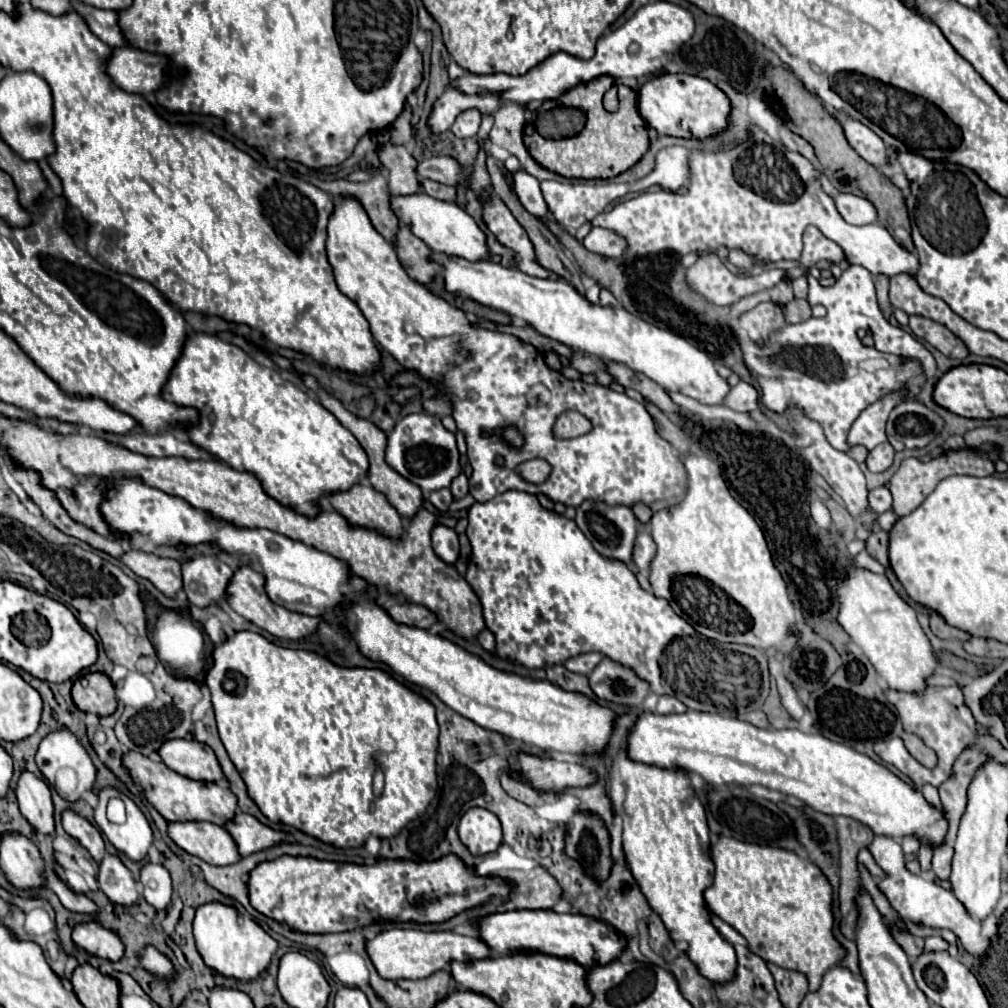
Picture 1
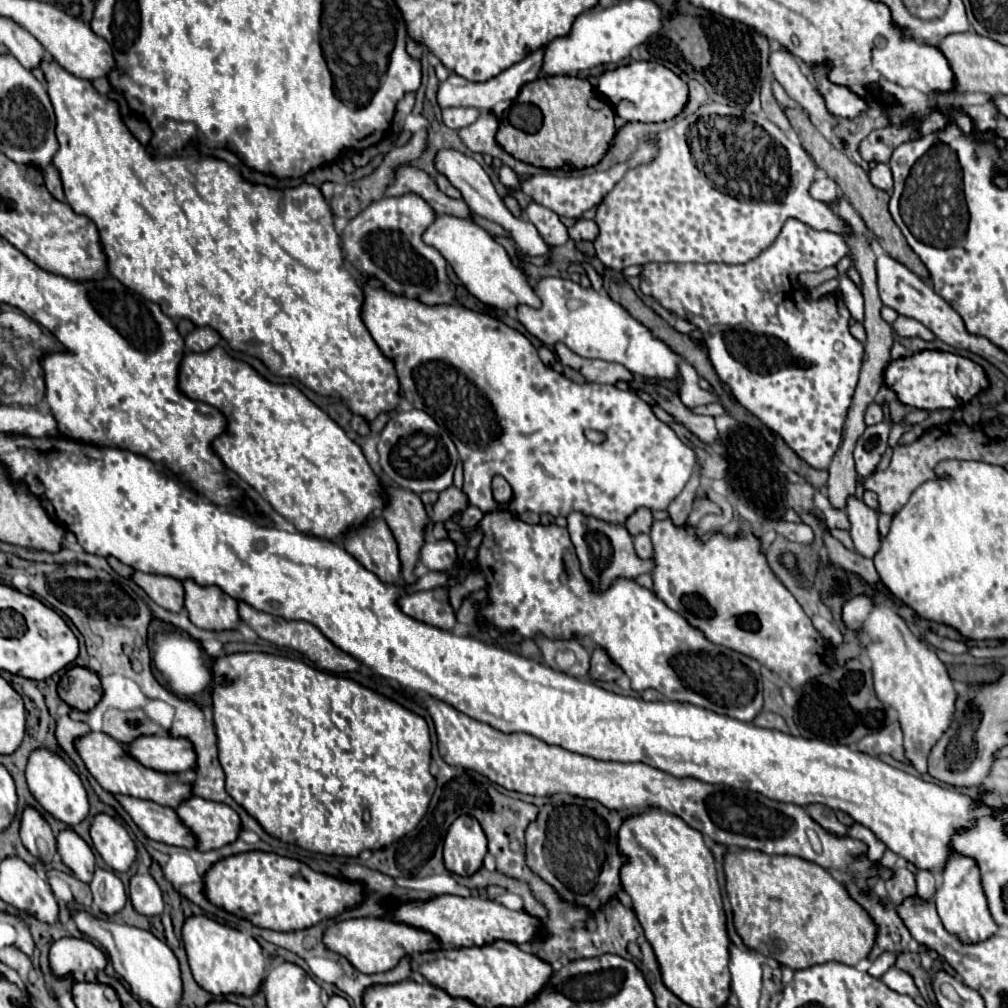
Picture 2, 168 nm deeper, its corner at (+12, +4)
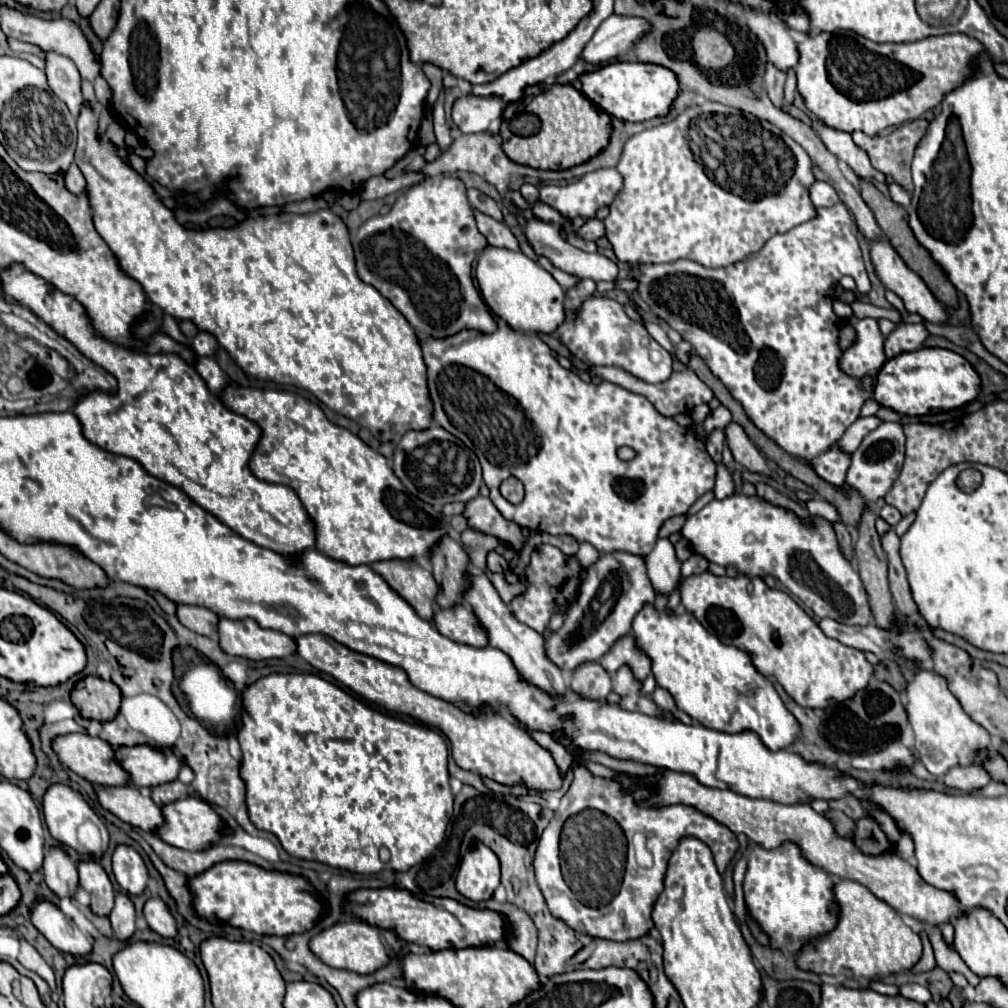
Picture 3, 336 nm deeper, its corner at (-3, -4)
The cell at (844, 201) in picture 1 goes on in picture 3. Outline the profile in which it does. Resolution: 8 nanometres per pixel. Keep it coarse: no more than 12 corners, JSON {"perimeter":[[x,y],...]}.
{"perimeter":[[825,181],[809,187],[815,207],[831,207],[839,203],[839,195]]}

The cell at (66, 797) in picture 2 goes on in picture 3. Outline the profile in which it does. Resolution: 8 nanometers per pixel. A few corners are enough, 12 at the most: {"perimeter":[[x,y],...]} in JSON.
{"perimeter":[[53,785],[43,799],[49,833],[85,855],[77,827],[93,821],[103,851],[109,835],[87,801],[67,785]]}

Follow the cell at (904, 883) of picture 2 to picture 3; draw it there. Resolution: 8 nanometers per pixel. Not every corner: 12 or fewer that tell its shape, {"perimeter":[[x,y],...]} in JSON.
{"perimeter":[[933,929],[933,949],[943,971],[957,971],[977,987],[979,977],[943,943],[941,931]]}

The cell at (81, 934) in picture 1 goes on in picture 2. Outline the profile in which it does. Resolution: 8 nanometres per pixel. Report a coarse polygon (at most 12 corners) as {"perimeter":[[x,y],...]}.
{"perimeter":[[62,937],[50,949],[54,975],[100,971],[106,955],[88,939]]}

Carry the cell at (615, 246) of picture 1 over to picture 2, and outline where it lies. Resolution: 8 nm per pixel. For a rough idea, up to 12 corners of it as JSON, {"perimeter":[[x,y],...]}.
{"perimeter":[[578,219],[568,229],[572,241],[594,241],[598,225]]}

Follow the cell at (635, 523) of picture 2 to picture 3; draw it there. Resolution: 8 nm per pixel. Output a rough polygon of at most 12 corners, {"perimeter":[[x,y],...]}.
{"perimeter":[[687,515],[667,519],[659,537],[669,537],[679,533]]}

